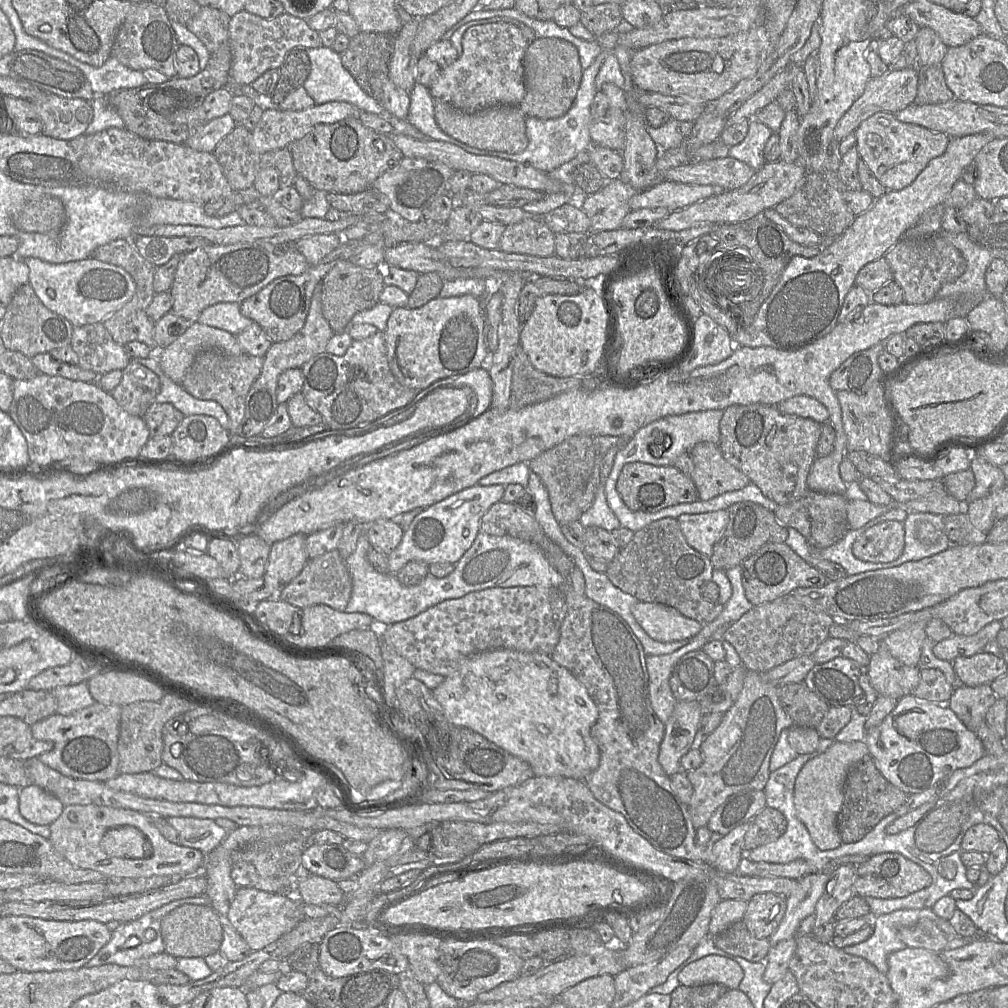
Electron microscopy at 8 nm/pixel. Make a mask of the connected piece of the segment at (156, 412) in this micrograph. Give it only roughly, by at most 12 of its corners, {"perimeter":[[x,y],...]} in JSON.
{"perimeter":[[170,403],[143,414],[151,438],[170,436],[184,417]]}

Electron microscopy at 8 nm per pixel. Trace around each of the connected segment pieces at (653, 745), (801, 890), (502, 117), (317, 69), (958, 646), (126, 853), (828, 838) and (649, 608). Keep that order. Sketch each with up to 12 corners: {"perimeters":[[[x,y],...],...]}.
{"perimeters":[[[571,588],[550,656],[598,709],[584,779],[656,849],[711,865],[658,761],[646,655]],[[829,872],[798,879],[786,910],[768,938],[773,947],[796,935],[814,913]],[[433,98],[434,119],[471,147],[516,154],[528,146],[520,106],[465,113]],[[331,47],[307,49],[303,87],[315,104],[347,102],[380,116],[393,132],[426,139],[367,95]],[[993,621],[973,635],[954,634],[936,642],[934,654],[953,661],[995,642],[1002,629]],[[129,825],[108,829],[100,847],[109,856],[144,858],[145,835]],[[835,740],[806,762],[796,815],[820,850],[842,844],[836,818],[865,741]],[[639,601],[632,613],[661,642],[690,640],[703,626],[675,608]]]}

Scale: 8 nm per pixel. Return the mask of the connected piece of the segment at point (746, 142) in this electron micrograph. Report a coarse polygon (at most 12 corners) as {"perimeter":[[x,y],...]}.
{"perimeter":[[751,118],[745,138],[728,155],[759,170],[774,132]]}

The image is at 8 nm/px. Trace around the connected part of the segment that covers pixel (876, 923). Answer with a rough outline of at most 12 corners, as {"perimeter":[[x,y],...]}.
{"perimeter":[[933,908],[902,909],[871,918],[871,937],[842,950],[883,974],[888,957],[907,947],[900,929],[927,918],[948,938],[959,936]]}

